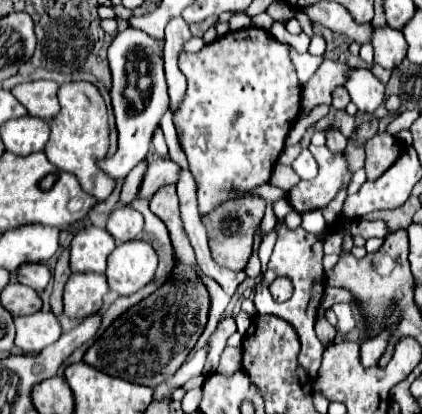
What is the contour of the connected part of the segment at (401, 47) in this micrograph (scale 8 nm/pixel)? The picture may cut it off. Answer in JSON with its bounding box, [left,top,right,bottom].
[372,26,406,70]

